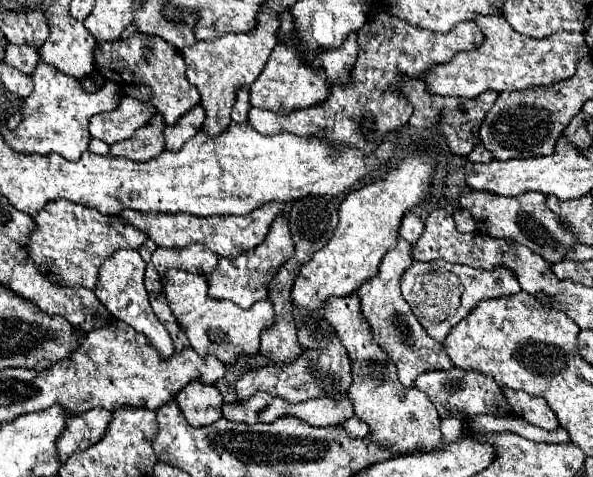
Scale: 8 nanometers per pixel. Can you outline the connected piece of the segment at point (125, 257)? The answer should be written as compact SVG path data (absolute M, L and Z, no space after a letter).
M120 249L120 251L116 251L116 255L112 255L104 261L104 265L100 267L100 281L96 285L96 297L116 319L128 323L130 327L134 327L136 331L146 335L148 343L152 343L152 347L156 347L156 351L160 353L162 359L168 359L174 353L174 345L172 345L168 331L164 329L164 325L158 321L158 317L154 315L154 311L150 307L148 291L144 287L144 261L138 255L138 251Z

